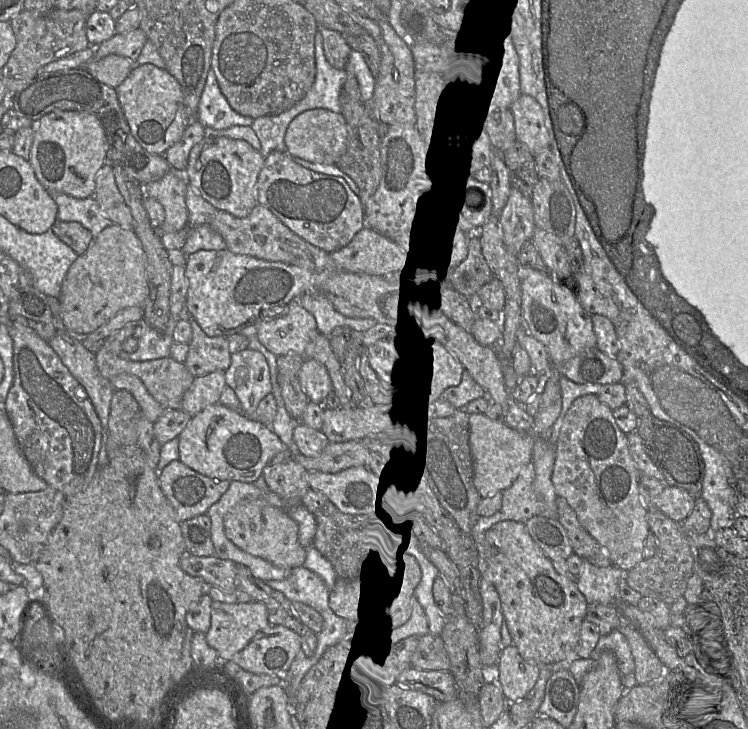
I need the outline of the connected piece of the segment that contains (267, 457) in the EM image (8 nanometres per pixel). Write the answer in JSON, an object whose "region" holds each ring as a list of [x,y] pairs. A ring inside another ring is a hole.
{"region":[[[220,402],[192,416],[178,439],[178,460],[189,468],[213,479],[247,483],[254,483],[270,460],[288,449],[269,426]]]}

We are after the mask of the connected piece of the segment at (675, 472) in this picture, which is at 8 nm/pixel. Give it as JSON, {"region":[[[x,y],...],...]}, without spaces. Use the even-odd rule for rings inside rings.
{"region":[[[650,413],[639,418],[637,432],[648,457],[663,474],[666,485],[681,488],[694,498],[701,497],[704,463],[694,439],[676,425],[659,420]]]}

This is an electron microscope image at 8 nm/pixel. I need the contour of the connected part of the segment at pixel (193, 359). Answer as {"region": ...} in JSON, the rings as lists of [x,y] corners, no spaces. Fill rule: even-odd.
{"region":[[[186,317],[192,328],[192,338],[184,365],[194,377],[228,369],[231,354],[227,337],[207,336],[191,317]]]}

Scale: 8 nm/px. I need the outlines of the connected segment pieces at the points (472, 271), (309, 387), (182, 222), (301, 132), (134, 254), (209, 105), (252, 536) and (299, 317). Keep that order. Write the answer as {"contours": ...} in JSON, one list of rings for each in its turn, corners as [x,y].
{"contours":[[[[469,238],[466,258],[448,278],[441,278],[441,280],[449,280],[466,299],[476,299],[480,288],[493,277],[482,254],[480,239]]],[[[306,359],[298,372],[298,381],[310,402],[321,404],[333,391],[326,367],[315,359]]],[[[169,171],[162,179],[141,185],[142,196],[157,200],[164,208],[165,219],[156,228],[158,233],[174,233],[188,225],[185,202],[187,189],[185,171]]],[[[315,108],[296,116],[285,133],[287,153],[318,164],[336,164],[345,153],[348,140],[348,128],[341,113]]],[[[112,224],[93,239],[84,254],[78,255],[57,299],[65,329],[75,336],[86,336],[122,310],[143,307],[147,297],[147,256],[141,241],[132,228]]],[[[212,69],[208,72],[205,87],[198,104],[196,119],[205,128],[227,129],[233,126],[252,127],[254,119],[238,114],[222,94]]],[[[242,499],[225,514],[223,523],[225,535],[240,550],[280,568],[292,570],[303,566],[306,548],[299,542],[298,525],[282,509],[263,499]]],[[[298,299],[292,300],[282,315],[263,319],[256,330],[261,344],[276,356],[304,355],[308,343],[318,333],[315,317]]]]}

